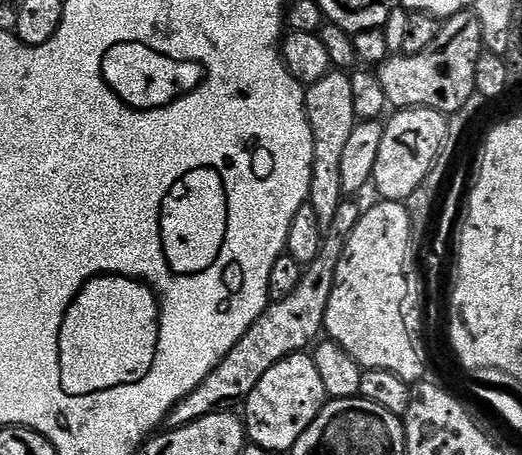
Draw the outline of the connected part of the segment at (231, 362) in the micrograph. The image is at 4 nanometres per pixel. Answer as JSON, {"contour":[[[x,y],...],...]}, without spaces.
{"contour":[[[344,200],[339,203],[339,207],[330,215],[331,227],[327,226],[322,235],[317,258],[304,269],[297,288],[293,288],[289,296],[272,301],[261,317],[247,329],[245,336],[241,336],[241,340],[237,340],[237,344],[233,344],[230,352],[219,361],[217,368],[213,368],[213,372],[209,372],[209,376],[205,376],[205,380],[201,380],[201,384],[189,392],[189,396],[181,399],[168,412],[166,429],[176,430],[185,424],[193,424],[193,420],[201,420],[201,416],[220,413],[230,407],[227,406],[230,402],[242,403],[251,395],[253,388],[261,384],[261,376],[265,376],[273,364],[291,354],[306,351],[324,333],[323,321],[327,315],[329,296],[335,287],[335,269],[343,255],[347,237],[359,222],[361,206],[355,202],[358,201]]]}

